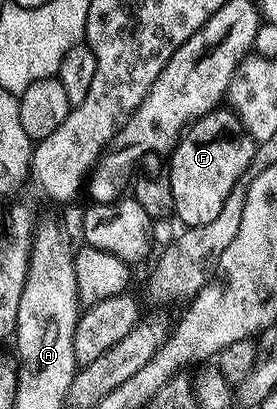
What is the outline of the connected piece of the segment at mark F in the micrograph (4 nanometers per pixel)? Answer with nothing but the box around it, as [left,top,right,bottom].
[165,106,256,228]

